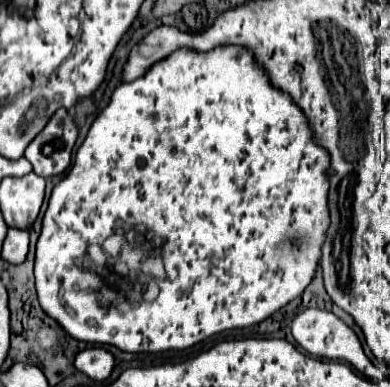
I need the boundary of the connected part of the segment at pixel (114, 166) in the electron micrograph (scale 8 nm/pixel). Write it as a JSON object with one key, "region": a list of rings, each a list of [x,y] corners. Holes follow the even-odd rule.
{"region":[[[216,46],[210,52],[198,52],[192,48],[180,48],[174,50],[168,58],[156,62],[150,66],[150,70],[136,78],[130,84],[120,84],[112,96],[106,108],[100,110],[100,114],[94,118],[86,140],[76,152],[74,164],[70,172],[66,172],[64,178],[54,186],[46,214],[42,218],[42,232],[36,242],[36,262],[34,262],[34,276],[36,276],[36,292],[38,302],[42,310],[58,322],[72,338],[92,344],[110,344],[120,348],[122,352],[130,354],[158,354],[168,350],[186,350],[214,334],[220,334],[224,330],[232,328],[248,328],[254,324],[260,324],[262,320],[270,318],[274,312],[284,308],[294,298],[302,296],[304,290],[310,286],[310,282],[316,276],[316,268],[322,258],[322,244],[326,242],[326,232],[330,228],[330,208],[328,208],[328,190],[330,190],[330,154],[326,148],[322,148],[316,142],[316,134],[306,118],[306,114],[300,110],[300,106],[294,104],[290,94],[284,94],[280,88],[276,88],[270,82],[268,72],[264,66],[258,64],[254,54],[246,50],[246,46]],[[120,226],[128,226],[134,232],[149,233],[154,238],[154,243],[162,245],[162,258],[168,278],[156,280],[160,294],[156,302],[142,302],[138,306],[132,306],[124,296],[118,292],[112,292],[112,304],[104,304],[100,300],[102,290],[92,288],[96,282],[96,276],[86,272],[80,266],[82,256],[86,256],[90,244],[102,244],[104,240],[116,234]]]}

